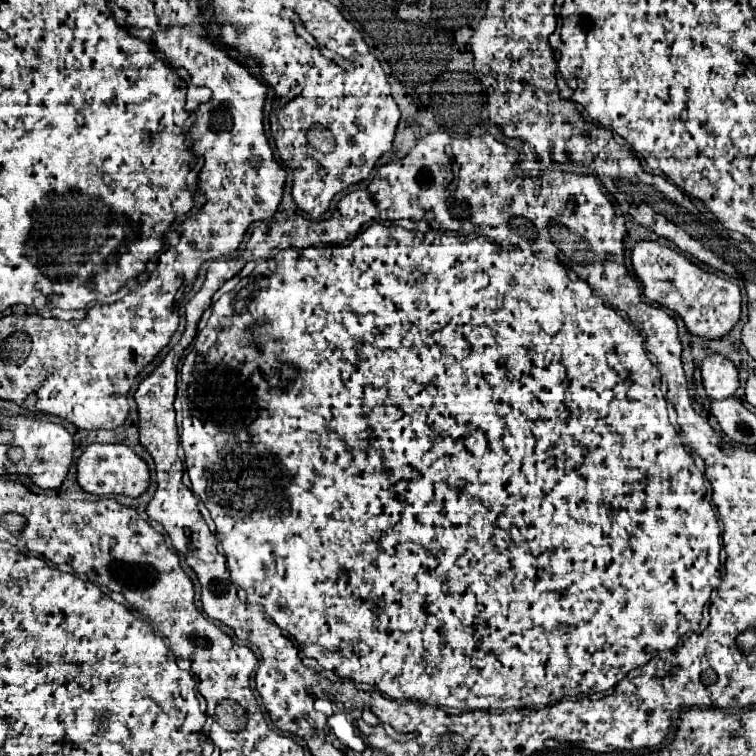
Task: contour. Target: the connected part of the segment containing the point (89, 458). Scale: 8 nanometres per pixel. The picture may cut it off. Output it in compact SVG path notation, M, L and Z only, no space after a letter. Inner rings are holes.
M89 444L77 460L77 482L85 492L105 496L105 494L123 494L123 496L141 496L149 486L149 468L141 456L137 456L125 444Z

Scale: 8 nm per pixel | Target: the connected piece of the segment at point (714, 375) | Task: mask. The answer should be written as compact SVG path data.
M709 354L701 362L701 378L709 398L723 400L735 394L739 388L739 372L731 360L721 354Z

